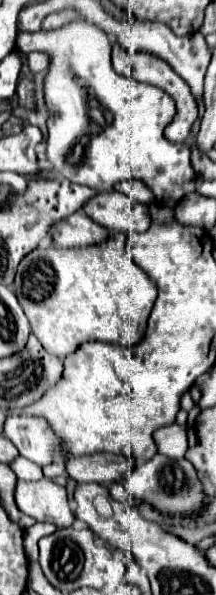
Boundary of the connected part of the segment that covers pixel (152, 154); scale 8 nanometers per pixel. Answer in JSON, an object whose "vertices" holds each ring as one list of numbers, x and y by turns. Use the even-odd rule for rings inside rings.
{"vertices":[[78,18,56,30,22,32,16,44,22,52,36,50,50,58,44,78,44,102,52,114,48,118,46,156,56,172,98,192,114,190,120,182,136,178,150,186,159,206,176,206,178,200,196,190,198,178,190,164,188,146,172,144,164,138,164,128,176,114,174,100,150,84,120,76,110,64,112,42,102,28],[92,94,110,110,110,124,100,126,92,122,86,106,86,98],[80,142,86,146,86,160,74,166,66,156]]}

